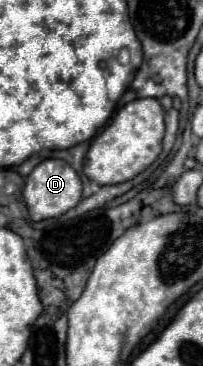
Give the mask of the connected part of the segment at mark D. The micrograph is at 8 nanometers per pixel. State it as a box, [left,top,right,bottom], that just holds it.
[23,158,81,222]

